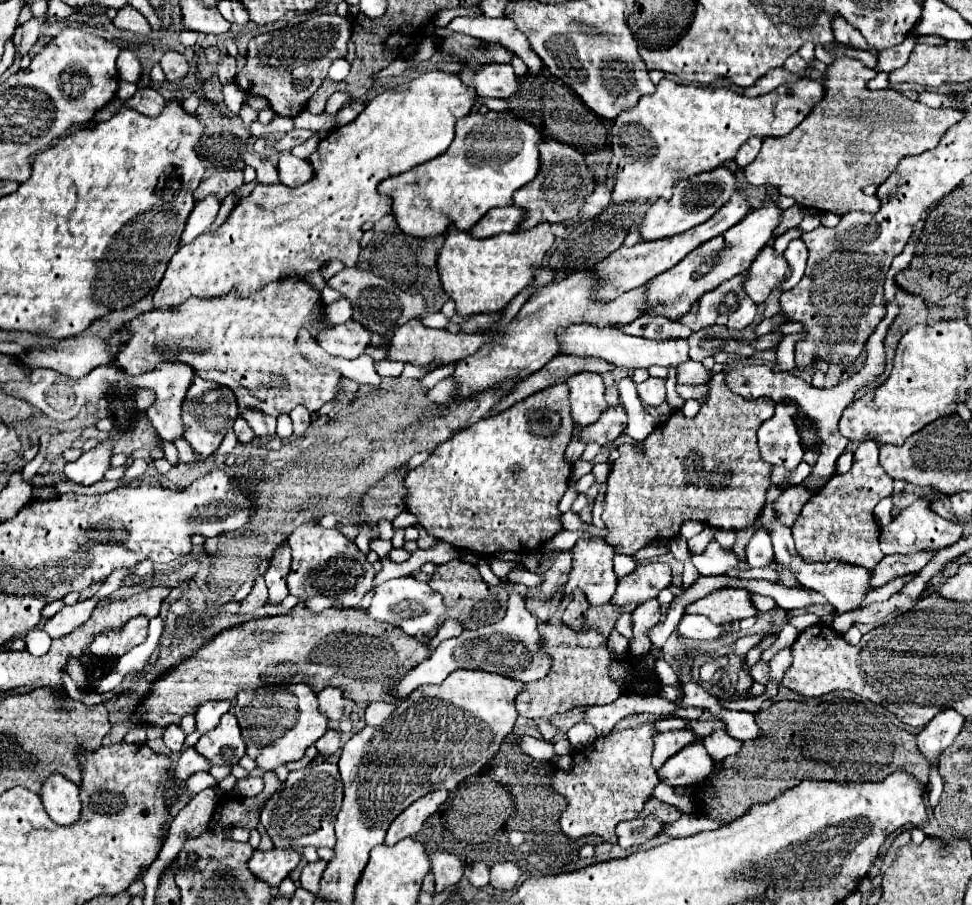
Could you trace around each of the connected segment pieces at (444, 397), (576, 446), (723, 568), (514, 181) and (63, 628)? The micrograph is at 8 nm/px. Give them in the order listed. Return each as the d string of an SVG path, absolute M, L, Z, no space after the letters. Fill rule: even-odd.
M450 377L440 381L436 387L432 387L428 393L426 393L428 401L432 403L449 403L458 399L458 392L456 391L456 385L452 385Z
M574 427L573 430L570 443L568 444L565 452L565 458L570 464L573 464L572 462L578 460L585 449L585 444L578 439L581 433L579 430L581 429Z
M710 541L702 555L692 555L694 567L700 575L726 575L728 569L750 569L746 561L738 561L732 549L724 549L718 541Z
M470 113L456 123L456 137L446 153L416 165L414 169L394 175L386 181L380 181L378 193L388 195L392 199L392 213L398 227L416 239L432 239L444 235L448 225L454 225L460 231L468 231L476 225L476 221L494 207L506 207L512 203L512 193L524 187L540 167L538 149L542 145L542 133L534 129L530 123L514 117L512 113Z
M86 599L86 601L80 601L72 607L62 607L52 619L46 621L44 631L52 639L64 637L64 635L72 633L76 627L80 627L82 623L86 623L90 619L90 613L94 607L96 607L96 599Z

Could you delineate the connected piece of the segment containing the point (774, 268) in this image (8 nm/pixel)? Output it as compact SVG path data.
M766 247L758 253L756 261L750 265L750 277L744 283L746 293L752 297L752 301L764 303L766 297L774 287L780 287L780 283L786 279L788 263L784 257L776 257L772 247Z

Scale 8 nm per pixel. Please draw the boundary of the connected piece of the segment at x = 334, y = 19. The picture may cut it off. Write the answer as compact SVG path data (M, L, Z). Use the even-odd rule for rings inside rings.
M332 13L314 15L314 19L302 23L300 35L288 33L288 29L284 33L280 29L280 31L256 35L248 43L244 69L236 73L236 85L250 95L262 95L264 99L268 99L270 109L276 115L296 117L300 111L306 109L306 101L326 79L332 61L346 57L346 47L350 37L352 37L350 21L346 17ZM304 77L310 79L310 85L298 91L294 87L294 81Z

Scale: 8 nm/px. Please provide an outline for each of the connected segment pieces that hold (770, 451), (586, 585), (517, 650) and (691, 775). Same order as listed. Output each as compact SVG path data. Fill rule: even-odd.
M776 405L776 415L768 419L758 429L758 445L762 459L772 465L782 465L786 469L798 467L802 461L802 443L794 423L796 407L794 405Z
M603 538L580 539L572 547L572 571L564 593L570 595L574 587L580 587L590 605L608 603L618 585L612 561L615 553Z
M508 575L500 577L500 583L504 585L504 589L508 593L506 617L494 625L484 625L476 631L462 631L462 635L442 641L430 659L422 661L414 669L410 669L410 673L406 673L406 677L394 689L394 693L392 693L394 697L404 699L422 685L442 683L456 669L482 669L482 671L506 675L520 683L534 683L548 675L552 657L542 649L542 637L536 629L536 617L526 611L522 597L508 587L512 583Z
M698 741L670 757L666 765L658 771L658 777L670 787L690 787L704 781L712 773L712 767L714 761L706 753L704 745Z

